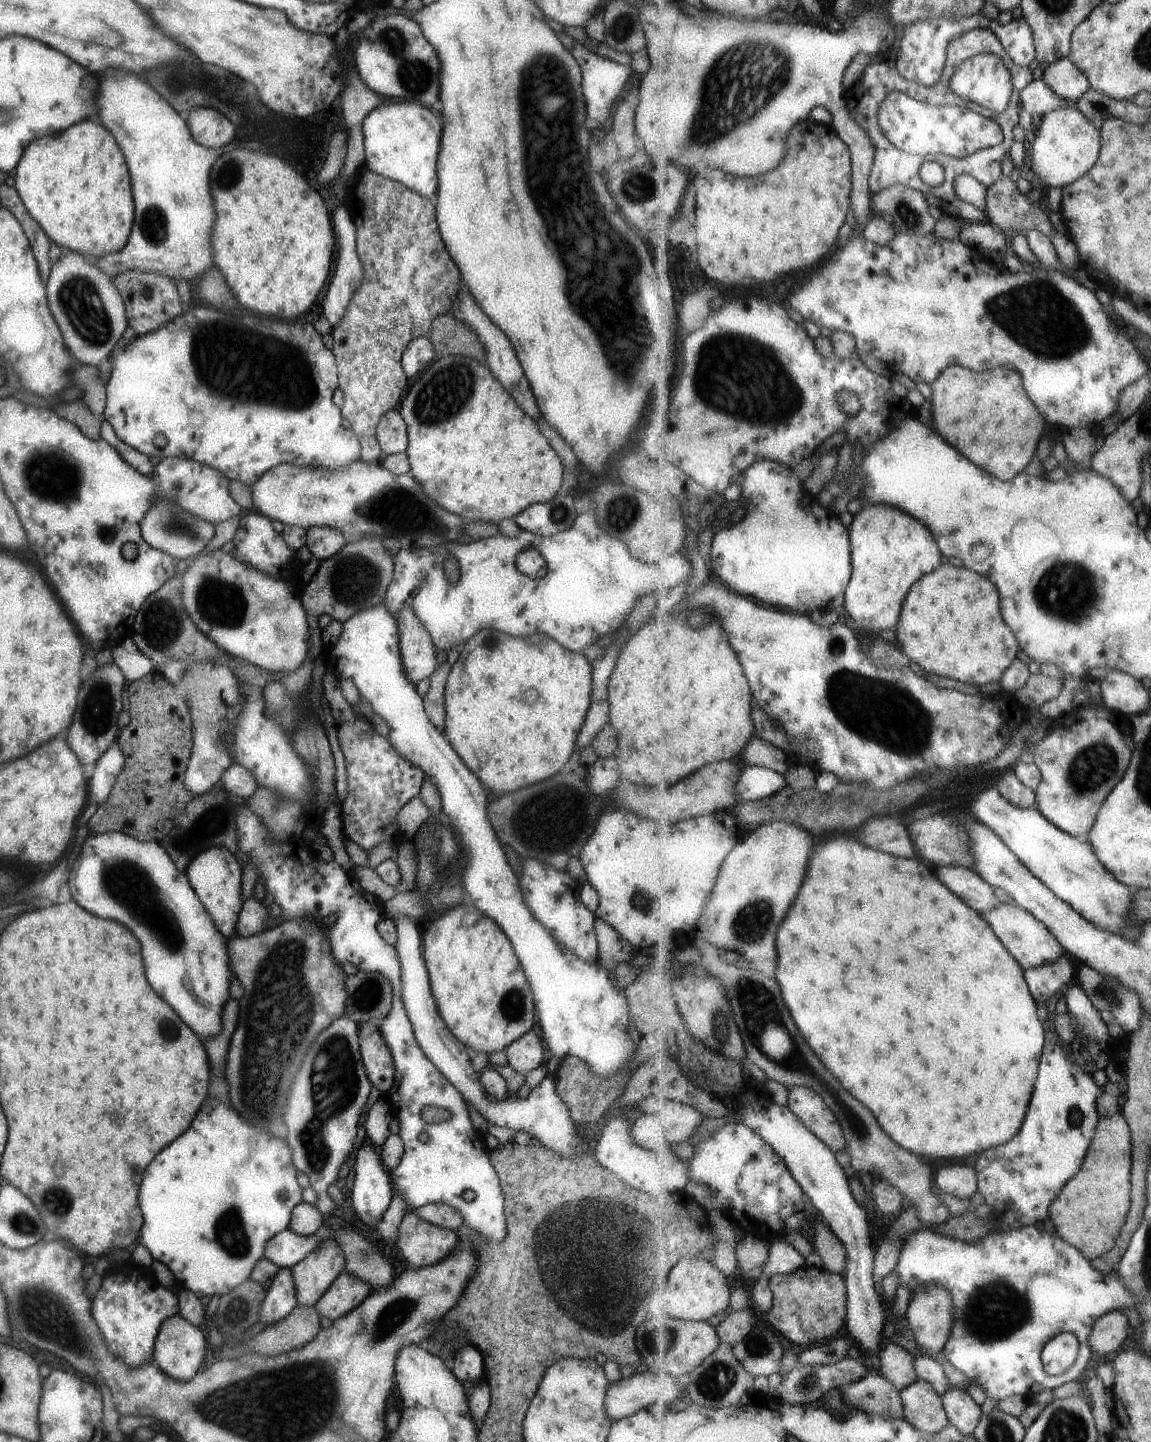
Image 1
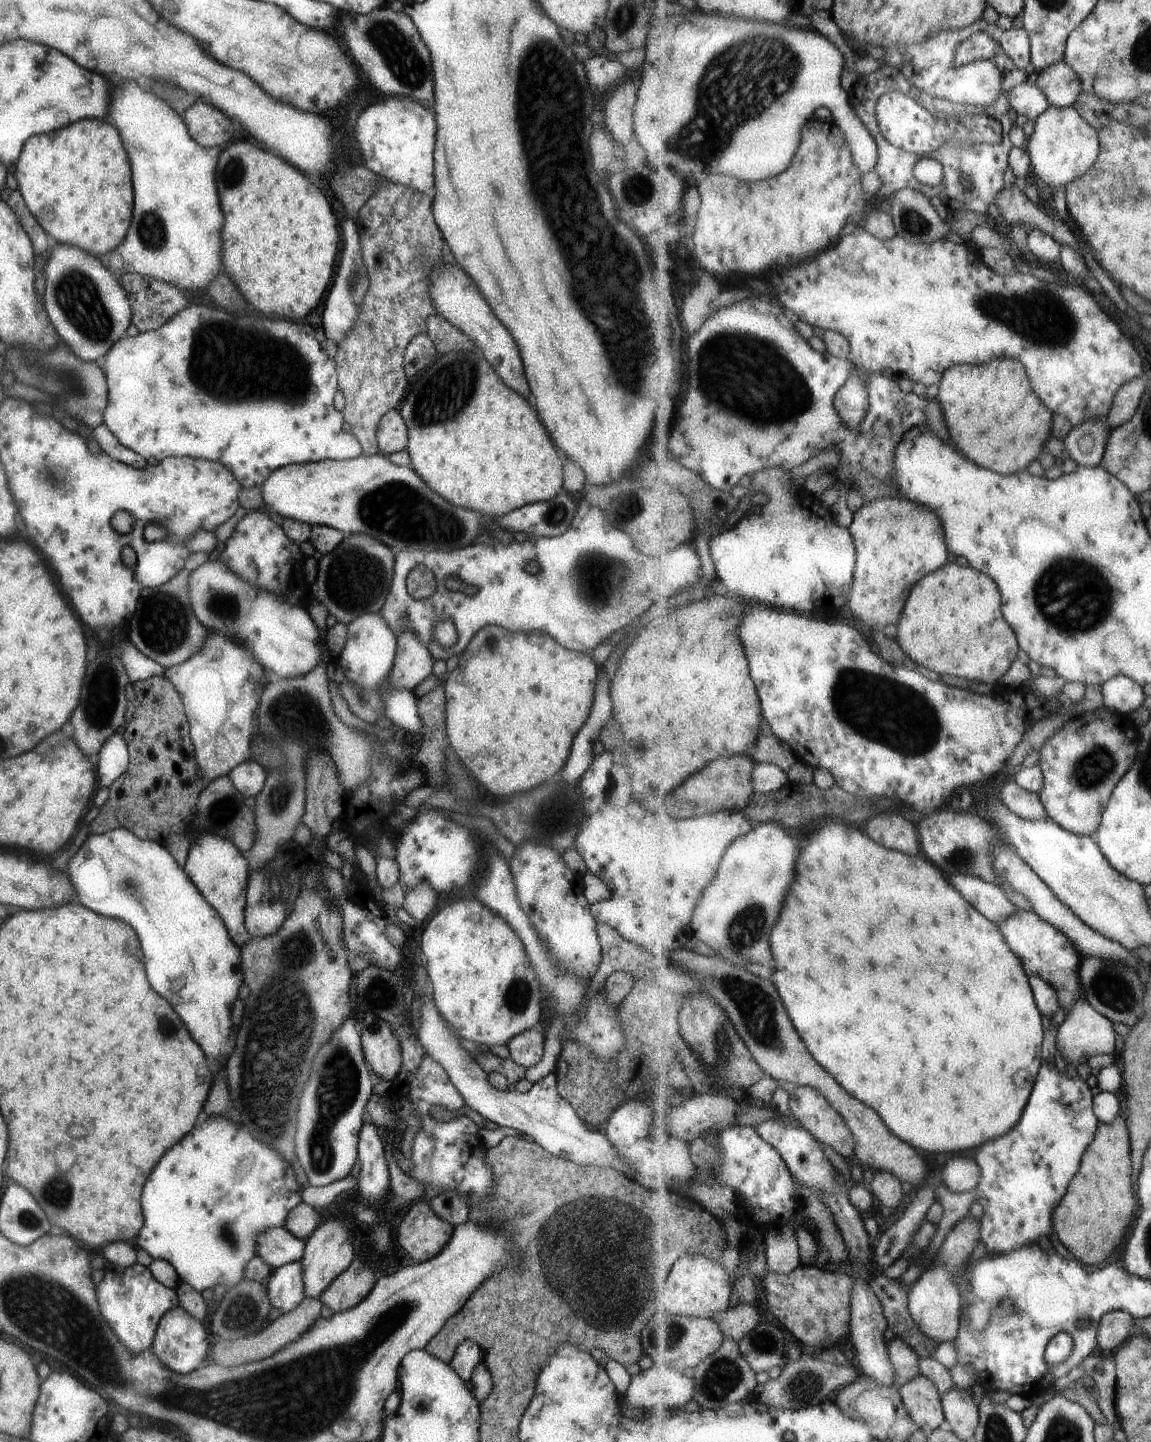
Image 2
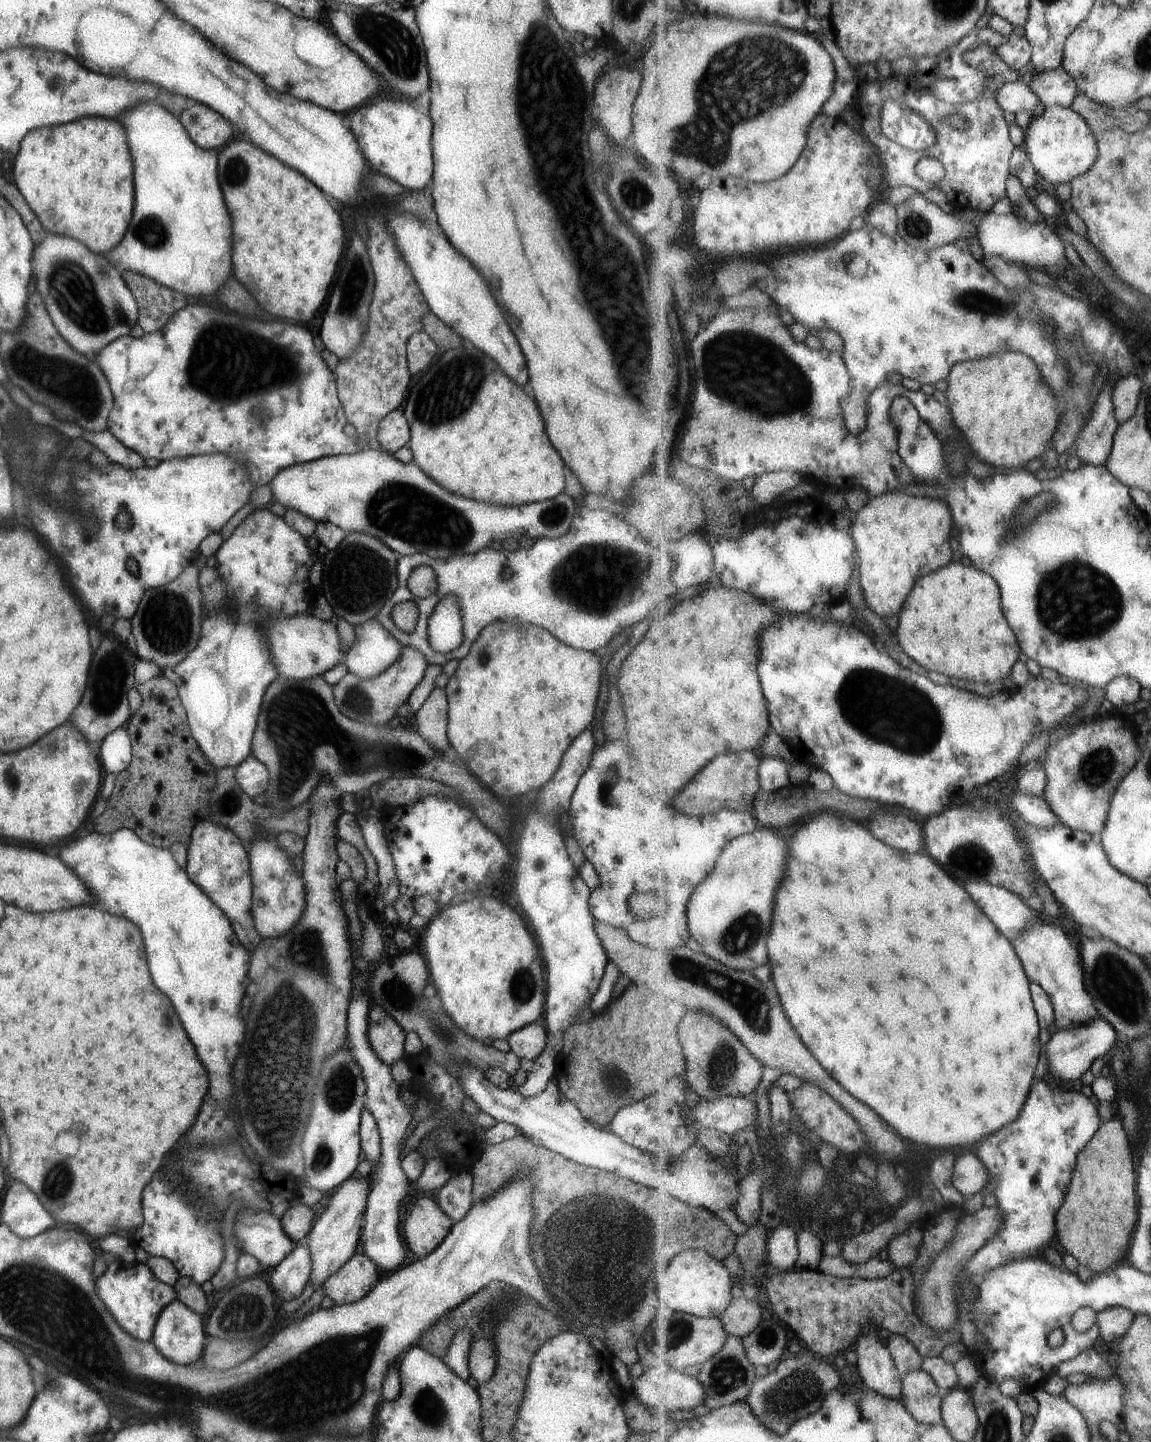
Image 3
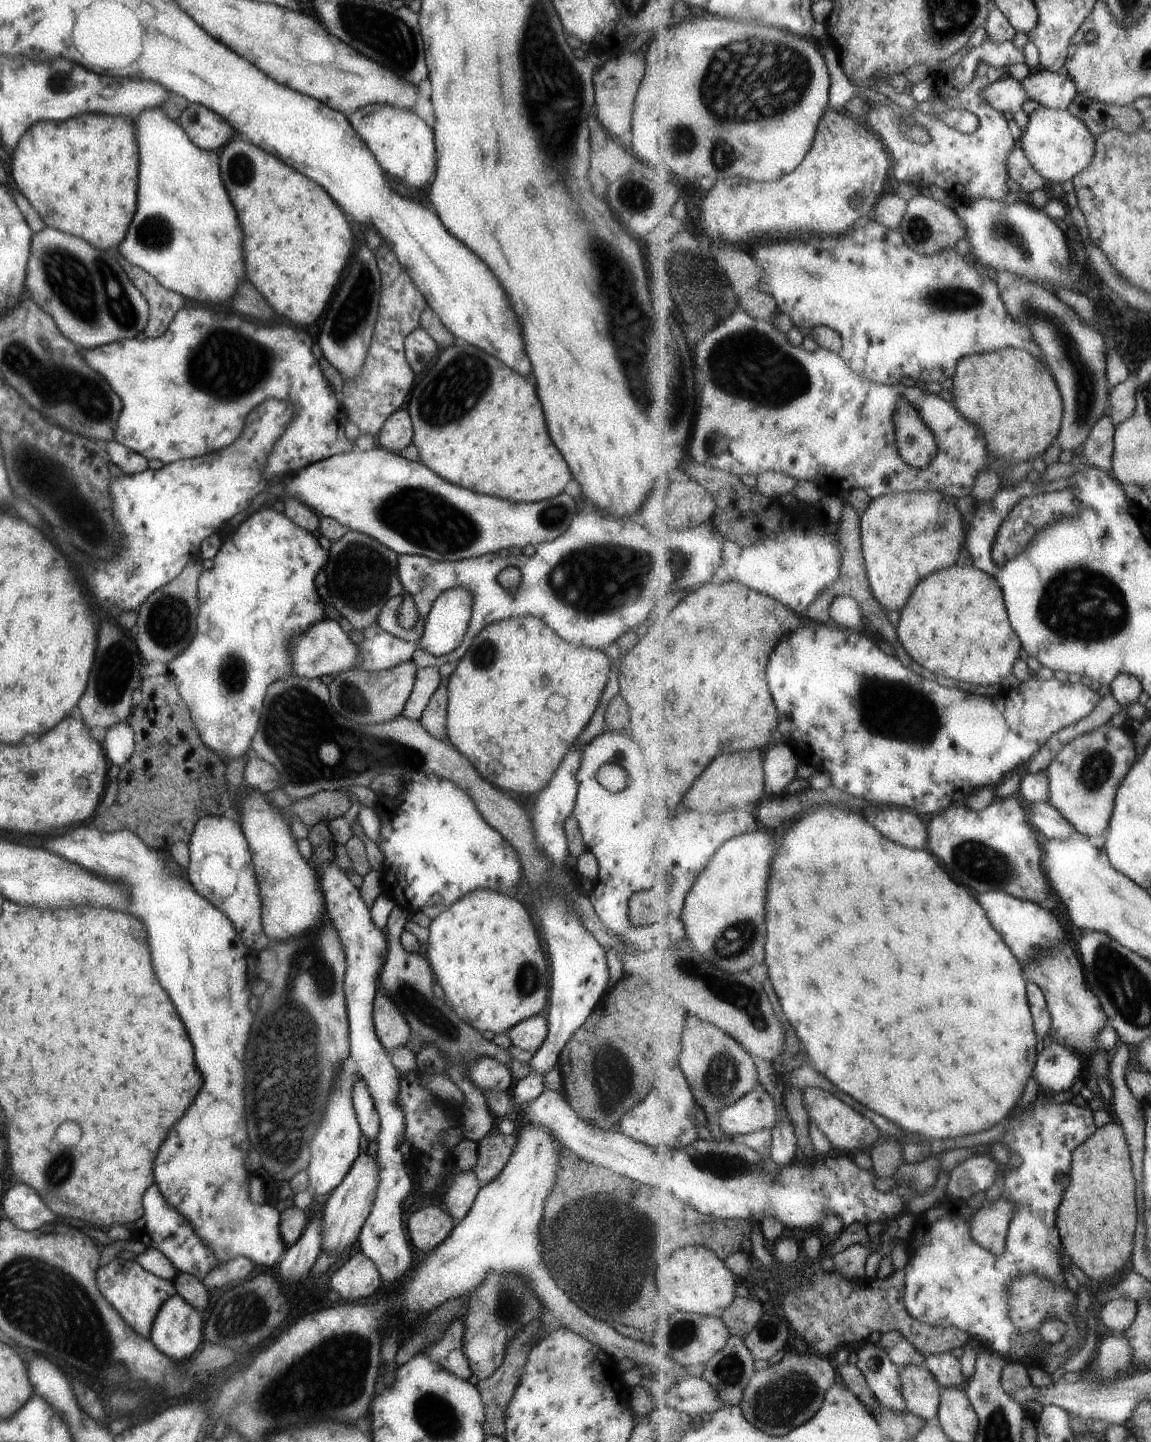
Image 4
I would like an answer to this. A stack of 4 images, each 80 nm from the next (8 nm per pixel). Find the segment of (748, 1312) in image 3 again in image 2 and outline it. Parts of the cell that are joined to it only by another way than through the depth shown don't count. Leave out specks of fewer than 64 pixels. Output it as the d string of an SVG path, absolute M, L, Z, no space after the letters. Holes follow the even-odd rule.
M739 1302L738 1305L722 1312L716 1319L725 1338L734 1338L739 1342L759 1326L761 1316L755 1304Z

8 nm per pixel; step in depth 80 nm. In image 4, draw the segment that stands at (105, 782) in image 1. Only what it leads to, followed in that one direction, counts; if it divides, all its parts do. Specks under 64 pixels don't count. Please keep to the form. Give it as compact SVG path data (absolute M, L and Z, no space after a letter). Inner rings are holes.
M125 721L112 724L106 731L101 742L102 752L108 764L123 764L133 748L133 729Z

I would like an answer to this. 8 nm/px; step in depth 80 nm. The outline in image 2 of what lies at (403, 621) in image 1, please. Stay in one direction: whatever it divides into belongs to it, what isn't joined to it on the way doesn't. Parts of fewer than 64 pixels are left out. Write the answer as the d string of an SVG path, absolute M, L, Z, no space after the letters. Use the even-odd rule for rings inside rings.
M403 631L396 638L395 656L386 684L393 689L413 692L421 680L432 673L433 661L426 644L411 631Z

